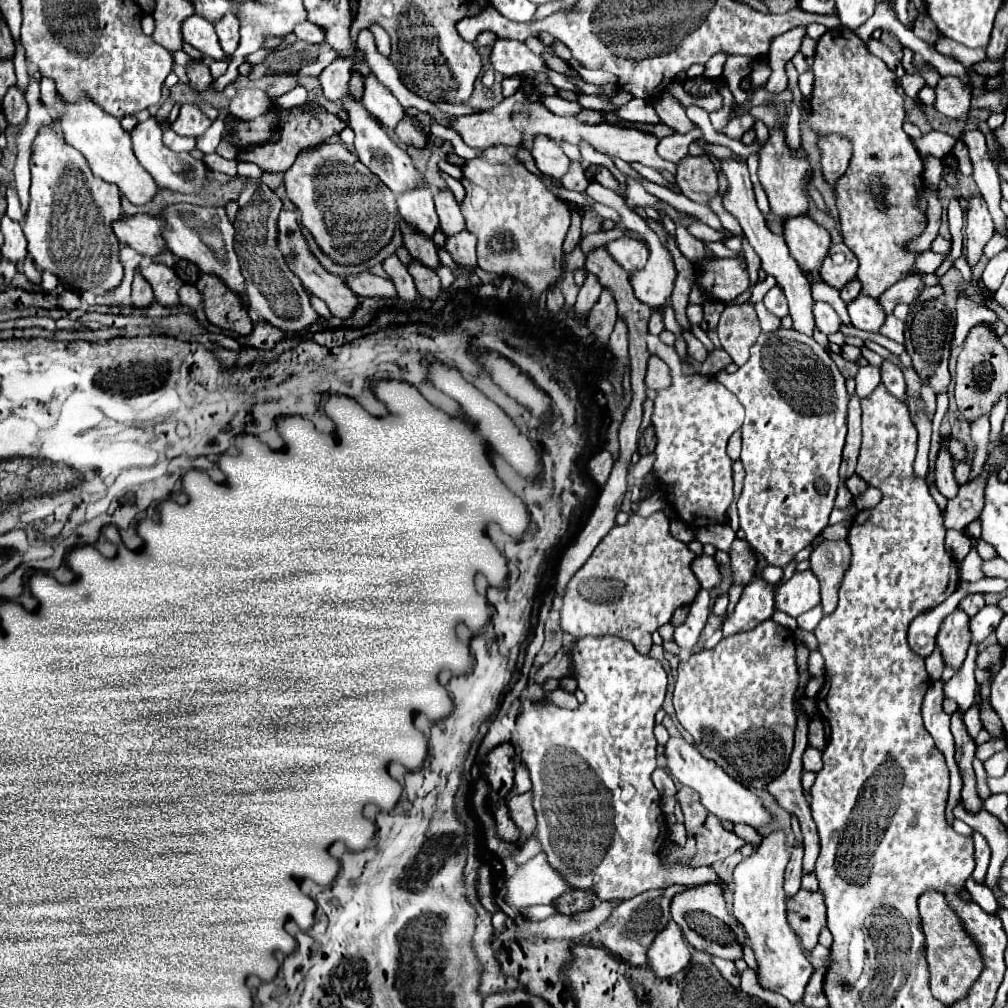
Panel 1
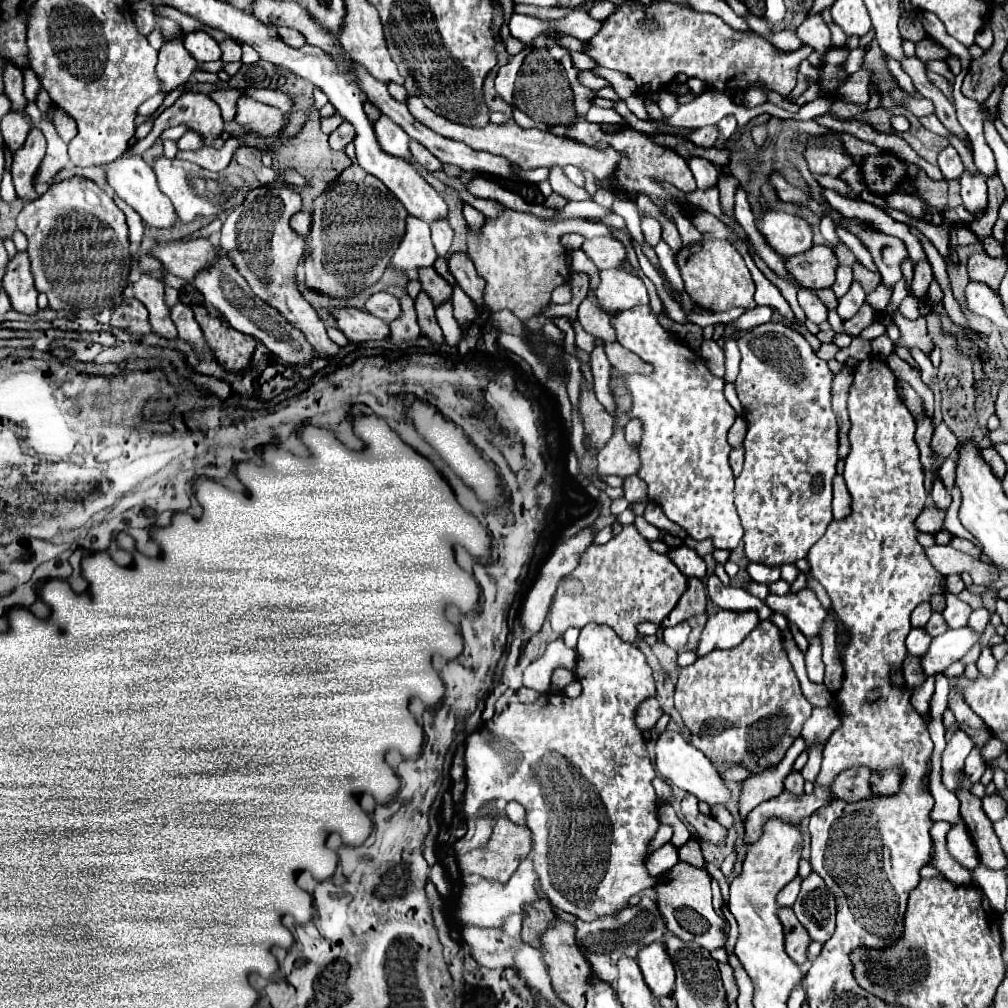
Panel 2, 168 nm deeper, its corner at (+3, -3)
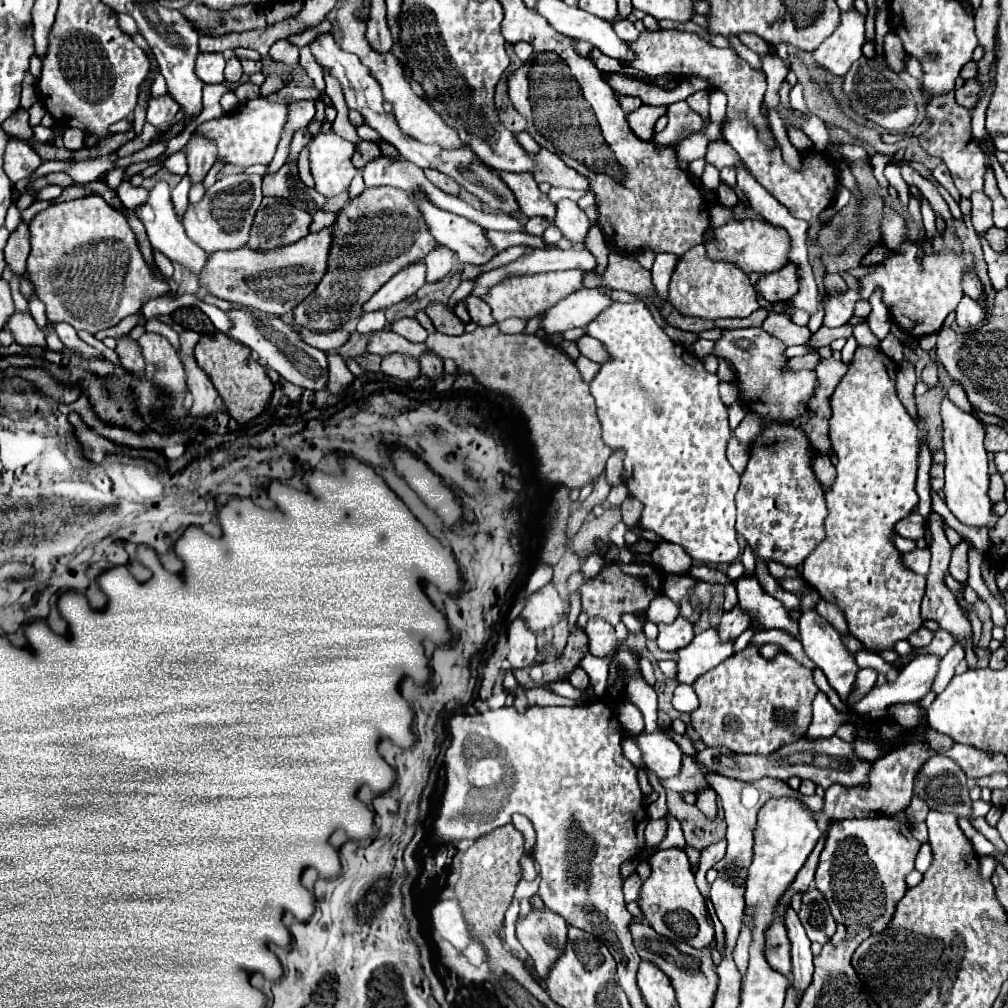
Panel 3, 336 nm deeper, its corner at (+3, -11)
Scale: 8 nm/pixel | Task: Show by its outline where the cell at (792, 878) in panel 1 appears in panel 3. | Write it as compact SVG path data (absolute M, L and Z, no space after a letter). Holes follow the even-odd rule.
M788 905L786 911L784 911L784 925L788 929L788 937L790 937L790 943L792 943L792 965L794 965L794 971L792 971L792 987L796 991L796 997L800 999L802 993L808 989L810 981L812 981L812 973L814 973L814 967L812 967L812 951L810 951L810 939L796 915L796 911Z

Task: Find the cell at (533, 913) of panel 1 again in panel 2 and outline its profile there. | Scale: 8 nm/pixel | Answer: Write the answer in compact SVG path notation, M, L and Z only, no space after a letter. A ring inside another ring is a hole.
M512 913L510 917L506 917L506 921L502 923L502 929L504 929L506 935L518 937L518 935L520 935L520 929L522 929L522 915Z

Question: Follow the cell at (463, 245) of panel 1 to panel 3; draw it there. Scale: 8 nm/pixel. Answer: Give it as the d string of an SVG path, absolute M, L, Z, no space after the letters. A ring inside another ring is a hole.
M468 295L466 299L464 299L464 303L466 303L466 307L468 307L468 313L470 313L470 317L472 317L472 321L476 323L476 325L492 325L494 323L494 319L492 319L492 315L490 315L490 307L482 301L482 299L478 299L478 297L474 297L474 295Z

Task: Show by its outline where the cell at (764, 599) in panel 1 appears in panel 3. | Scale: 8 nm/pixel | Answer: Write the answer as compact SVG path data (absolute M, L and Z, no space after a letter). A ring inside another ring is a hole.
M710 627L708 631L696 635L690 645L682 647L676 653L678 661L678 683L692 683L698 675L710 671L724 659L734 653L734 641L722 641L718 629Z

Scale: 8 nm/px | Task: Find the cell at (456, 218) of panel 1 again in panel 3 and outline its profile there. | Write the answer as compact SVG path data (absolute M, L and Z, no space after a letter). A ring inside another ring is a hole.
M436 245L428 255L426 255L426 281L438 281L442 277L446 277L452 271L454 265L454 253L450 249L446 249L444 245Z

